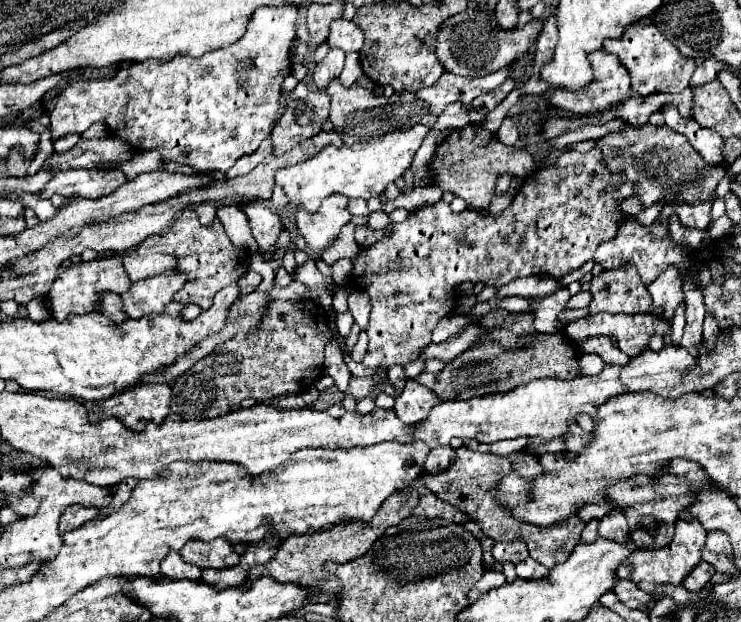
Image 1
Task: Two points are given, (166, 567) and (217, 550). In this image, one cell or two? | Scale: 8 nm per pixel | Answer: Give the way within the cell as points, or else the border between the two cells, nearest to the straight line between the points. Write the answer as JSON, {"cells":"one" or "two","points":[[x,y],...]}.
{"cells":"two","points":[[179,551],[179,554],[183,557],[183,560],[185,560],[185,562],[196,564],[197,566],[199,566],[199,568],[202,569]]}

